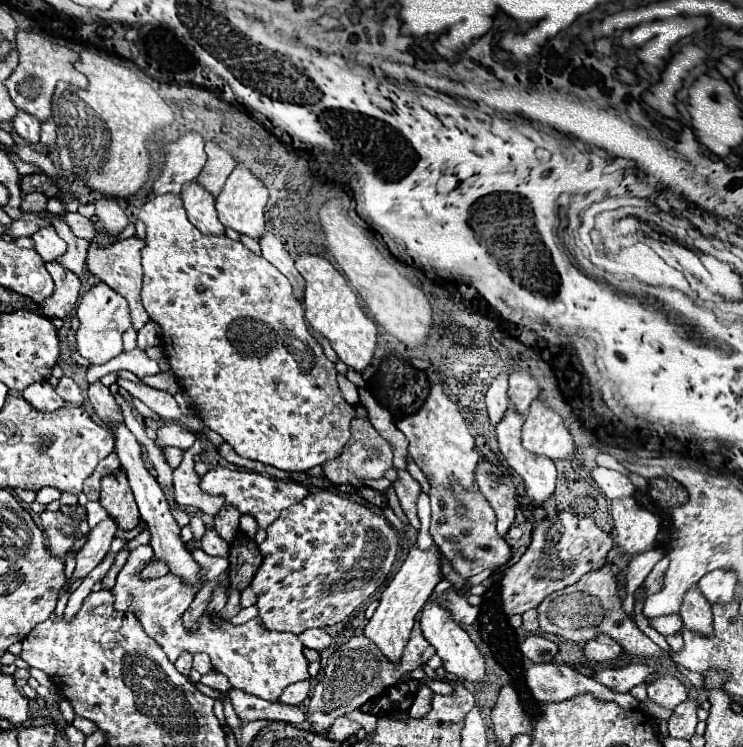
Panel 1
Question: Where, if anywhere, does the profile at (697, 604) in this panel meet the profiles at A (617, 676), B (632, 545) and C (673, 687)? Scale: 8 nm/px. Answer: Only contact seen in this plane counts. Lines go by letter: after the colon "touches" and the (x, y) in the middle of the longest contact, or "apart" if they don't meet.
A: apart
B: apart
C: apart

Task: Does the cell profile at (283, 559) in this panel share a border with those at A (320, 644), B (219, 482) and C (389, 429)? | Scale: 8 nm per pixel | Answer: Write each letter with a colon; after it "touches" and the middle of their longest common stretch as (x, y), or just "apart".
A: touches (311, 628)
B: touches (286, 509)
C: apart

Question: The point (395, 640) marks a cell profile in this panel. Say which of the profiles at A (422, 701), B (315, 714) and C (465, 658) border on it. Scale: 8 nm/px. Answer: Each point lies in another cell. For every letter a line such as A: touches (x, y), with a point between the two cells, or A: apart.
A: apart
B: touches (381, 650)
C: touches (422, 607)

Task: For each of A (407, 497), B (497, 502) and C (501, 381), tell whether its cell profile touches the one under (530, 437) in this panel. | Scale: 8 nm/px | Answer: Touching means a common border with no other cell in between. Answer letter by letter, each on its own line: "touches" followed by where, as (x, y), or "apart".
A: apart
B: apart
C: apart

